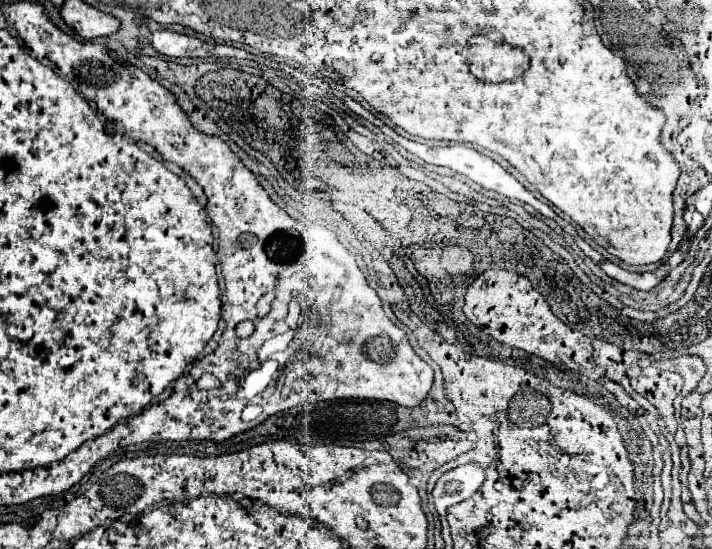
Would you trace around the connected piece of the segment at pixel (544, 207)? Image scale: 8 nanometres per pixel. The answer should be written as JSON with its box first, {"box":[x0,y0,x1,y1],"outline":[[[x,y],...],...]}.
{"box":[420,145,578,235],"outline":[[[450,145],[450,147],[424,147],[422,149],[422,155],[420,155],[424,161],[428,161],[428,163],[432,163],[432,165],[444,165],[444,167],[448,167],[448,169],[452,169],[454,173],[458,173],[458,175],[462,175],[462,177],[466,177],[466,179],[470,179],[470,181],[474,181],[474,183],[478,183],[482,189],[488,189],[488,191],[494,191],[494,193],[500,193],[500,195],[504,195],[504,197],[510,197],[510,199],[520,199],[520,201],[524,201],[524,203],[528,203],[530,207],[534,207],[540,215],[544,215],[544,217],[548,217],[548,219],[554,219],[566,233],[570,233],[570,235],[578,235],[576,233],[576,229],[570,225],[570,223],[566,223],[562,217],[558,217],[558,213],[548,205],[548,203],[544,203],[544,201],[538,201],[528,189],[524,189],[524,185],[520,185],[510,173],[506,173],[496,161],[492,161],[490,157],[486,157],[486,155],[482,155],[482,153],[478,153],[478,151],[474,151],[472,147],[466,147],[466,145]]]}

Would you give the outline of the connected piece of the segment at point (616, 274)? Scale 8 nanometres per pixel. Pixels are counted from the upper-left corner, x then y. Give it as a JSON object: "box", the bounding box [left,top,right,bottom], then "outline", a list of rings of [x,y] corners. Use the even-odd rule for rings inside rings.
{"box":[600,245,682,291],"outline":[[[680,245],[680,249],[672,255],[672,259],[670,261],[666,261],[660,269],[656,269],[656,271],[646,271],[646,273],[632,273],[632,271],[626,271],[626,269],[622,269],[622,267],[618,267],[618,265],[614,265],[612,261],[602,261],[600,263],[600,267],[602,267],[602,271],[606,273],[606,275],[610,275],[612,279],[616,279],[616,281],[620,281],[620,283],[624,283],[624,285],[630,285],[630,287],[634,287],[634,289],[640,289],[640,291],[650,291],[652,287],[656,287],[662,279],[664,279],[664,275],[668,273],[668,269],[672,269],[674,265],[678,265],[682,261],[682,245]]]}

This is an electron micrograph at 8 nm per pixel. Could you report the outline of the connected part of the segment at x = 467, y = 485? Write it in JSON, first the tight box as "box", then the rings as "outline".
{"box":[432,463,486,509],"outline":[[[466,463],[462,467],[456,467],[448,473],[444,473],[432,491],[434,495],[434,507],[436,509],[448,509],[464,499],[468,499],[472,493],[476,493],[486,475],[484,469],[478,463]]]}

